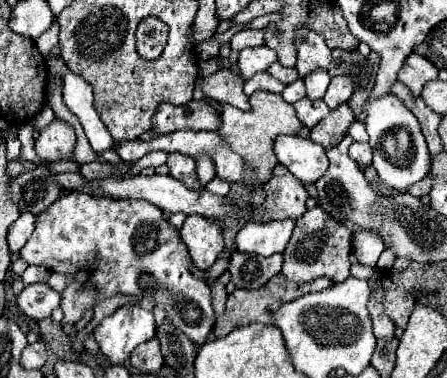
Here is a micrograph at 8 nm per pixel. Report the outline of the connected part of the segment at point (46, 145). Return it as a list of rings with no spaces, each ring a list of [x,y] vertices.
[[[57,118],[45,130],[39,132],[39,138],[35,140],[35,152],[43,162],[51,164],[71,158],[75,142],[75,130],[67,122]]]

